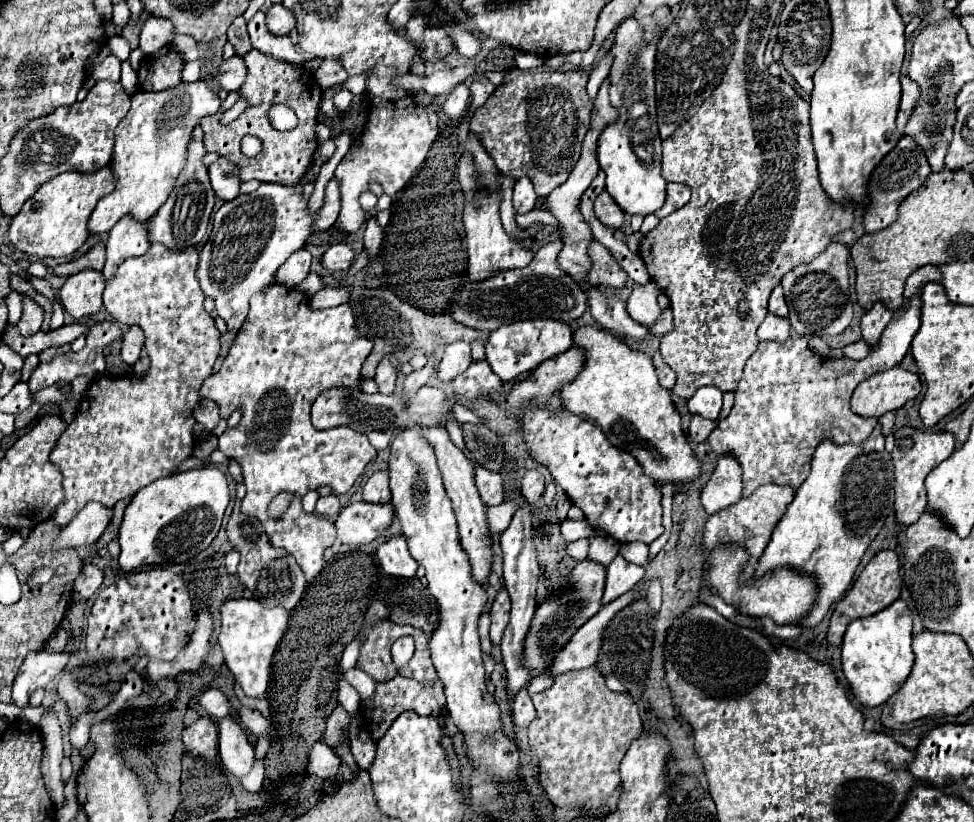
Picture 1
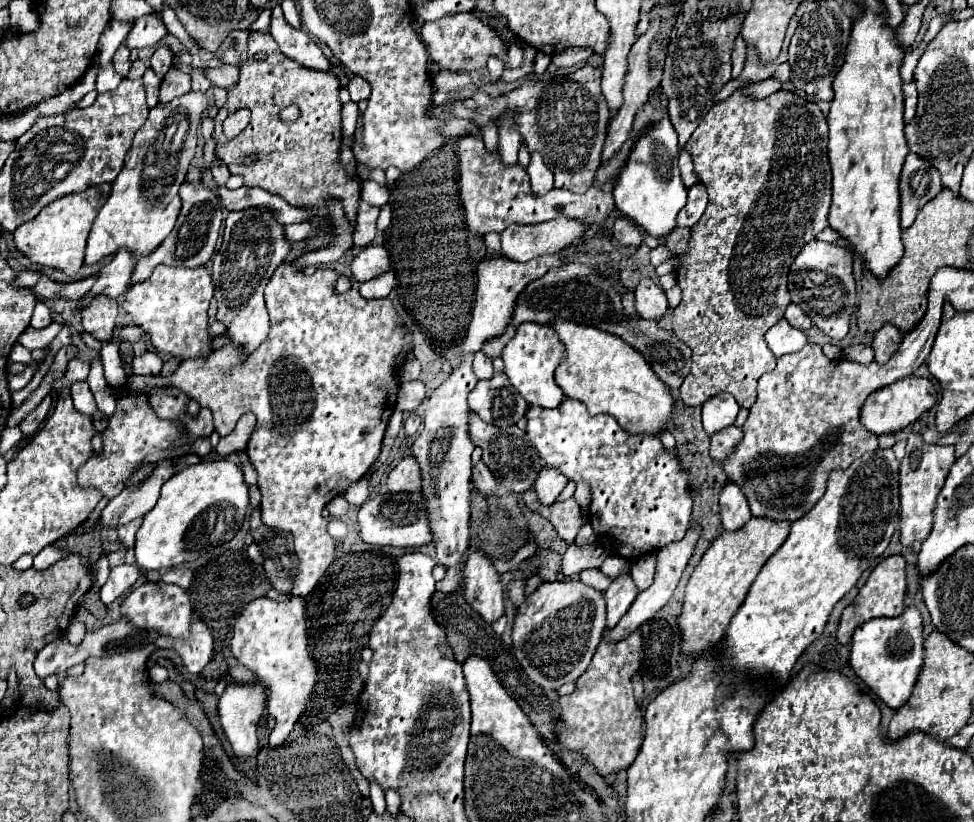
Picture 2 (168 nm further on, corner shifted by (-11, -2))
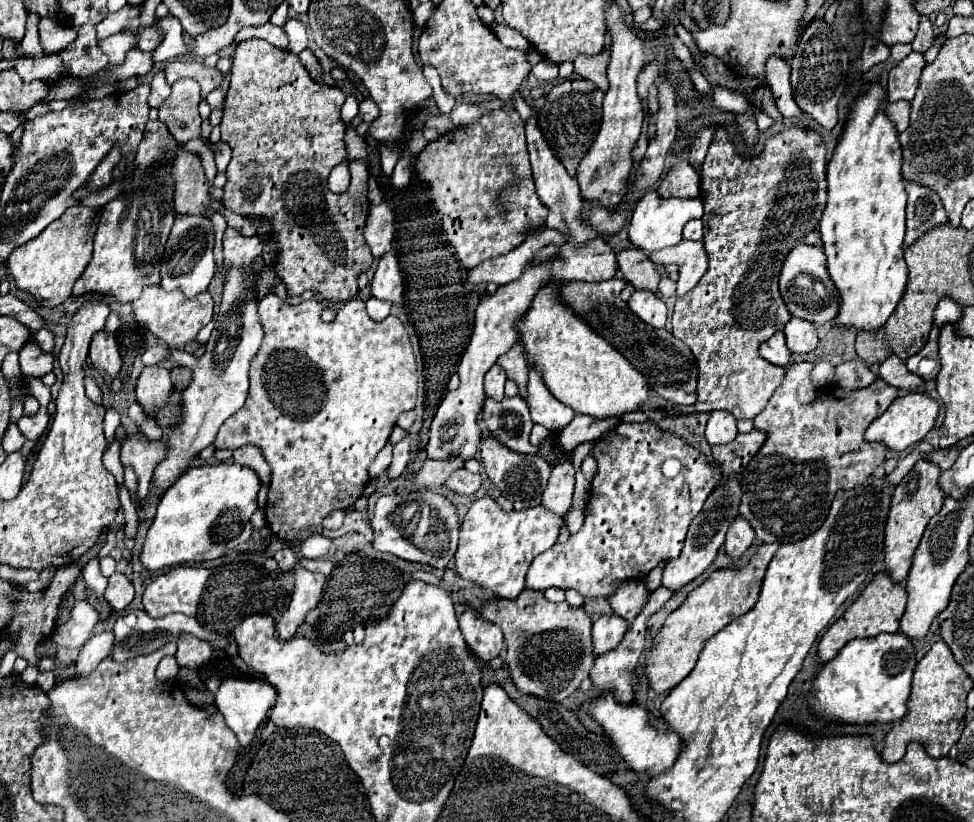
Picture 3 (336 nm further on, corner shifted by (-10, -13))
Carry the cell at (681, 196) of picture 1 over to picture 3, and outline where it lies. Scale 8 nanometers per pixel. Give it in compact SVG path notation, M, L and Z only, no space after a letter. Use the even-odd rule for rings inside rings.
M699 219L695 221L689 221L683 229L683 239L691 239L691 241L701 241L703 237L703 225Z

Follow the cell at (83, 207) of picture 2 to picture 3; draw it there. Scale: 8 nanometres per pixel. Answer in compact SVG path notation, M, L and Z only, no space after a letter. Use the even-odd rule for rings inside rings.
M73 205L63 213L63 217L59 217L59 221L53 221L43 233L39 233L39 237L15 249L7 259L7 267L17 289L31 293L41 307L57 307L67 301L75 281L91 261L99 215L99 209Z

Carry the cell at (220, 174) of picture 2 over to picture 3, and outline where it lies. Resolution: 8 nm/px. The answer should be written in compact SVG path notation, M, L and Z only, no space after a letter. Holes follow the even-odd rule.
M223 141L213 143L213 153L215 153L215 161L217 161L217 171L225 171L229 161L231 161L231 147Z

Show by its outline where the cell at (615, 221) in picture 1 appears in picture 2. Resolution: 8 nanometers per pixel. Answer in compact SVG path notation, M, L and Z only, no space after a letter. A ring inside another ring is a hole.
M624 216L622 218L616 218L614 228L612 228L612 234L624 246L630 246L630 244L640 246L642 244L642 236L640 236L638 228L628 218L624 218Z

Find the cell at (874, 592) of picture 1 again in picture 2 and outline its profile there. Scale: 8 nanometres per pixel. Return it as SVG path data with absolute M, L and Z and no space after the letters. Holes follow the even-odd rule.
M896 554L896 556L890 556L890 558L882 560L872 570L872 574L870 574L868 582L864 584L864 588L860 590L860 594L842 612L840 626L838 626L838 632L836 632L836 638L838 638L840 644L850 644L852 632L860 624L864 624L872 618L878 618L878 616L898 616L904 610L904 596L906 596L906 570L904 570L904 566L906 566L904 556Z

